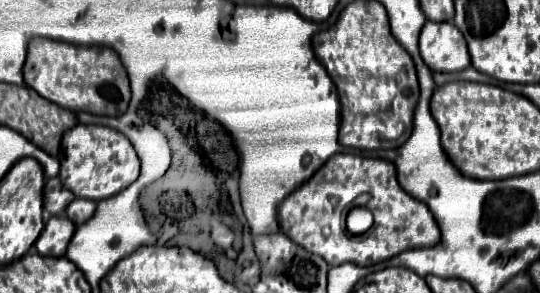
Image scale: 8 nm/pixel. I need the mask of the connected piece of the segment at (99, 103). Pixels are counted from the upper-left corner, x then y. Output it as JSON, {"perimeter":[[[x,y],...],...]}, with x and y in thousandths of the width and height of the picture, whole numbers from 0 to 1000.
{"perimeter":[[[63,130],[52,157],[44,280],[74,328],[133,382],[222,396],[241,348],[237,253],[219,184],[196,157],[137,157],[89,130]]]}

